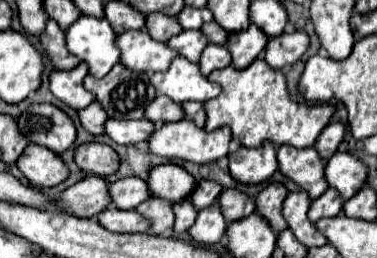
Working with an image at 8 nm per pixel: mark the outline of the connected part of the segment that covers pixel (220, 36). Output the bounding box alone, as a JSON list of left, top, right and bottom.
[201,21,229,45]

